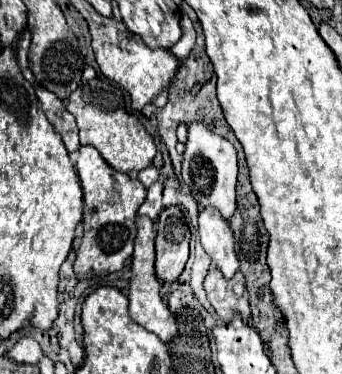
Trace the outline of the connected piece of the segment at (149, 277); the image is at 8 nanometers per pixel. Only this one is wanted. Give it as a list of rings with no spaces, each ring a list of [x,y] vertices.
[[[137,215],[137,239],[135,239],[135,251],[133,251],[133,265],[131,265],[131,283],[129,283],[129,315],[135,323],[139,323],[143,329],[155,333],[159,339],[163,339],[163,343],[171,341],[177,335],[177,319],[171,313],[169,305],[165,303],[163,295],[161,295],[161,287],[163,283],[157,279],[155,275],[155,229],[153,229],[153,221],[139,217]]]

